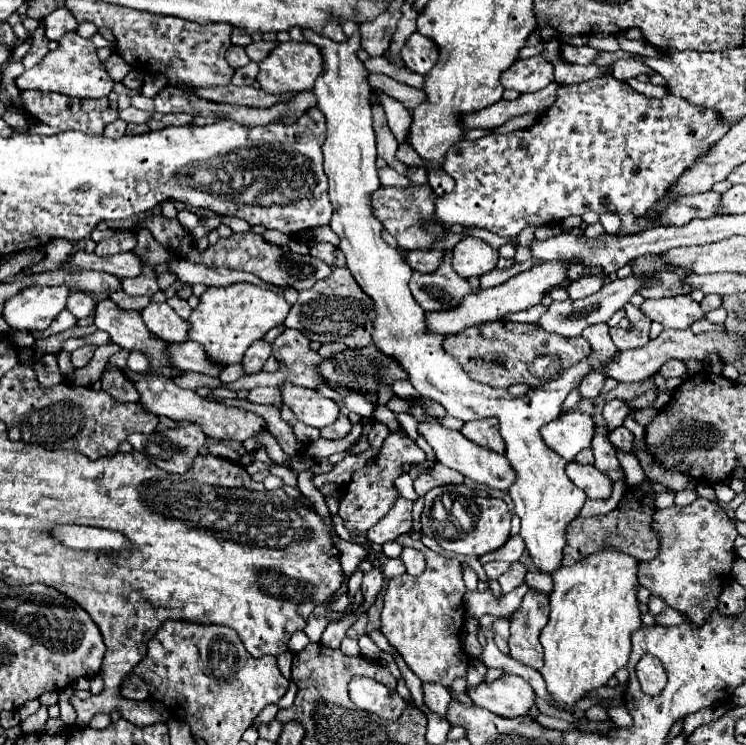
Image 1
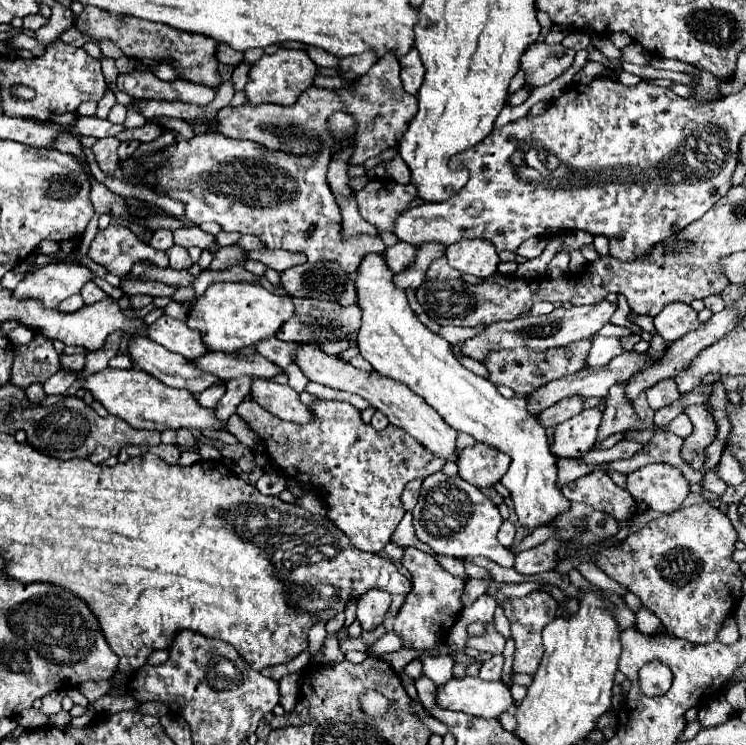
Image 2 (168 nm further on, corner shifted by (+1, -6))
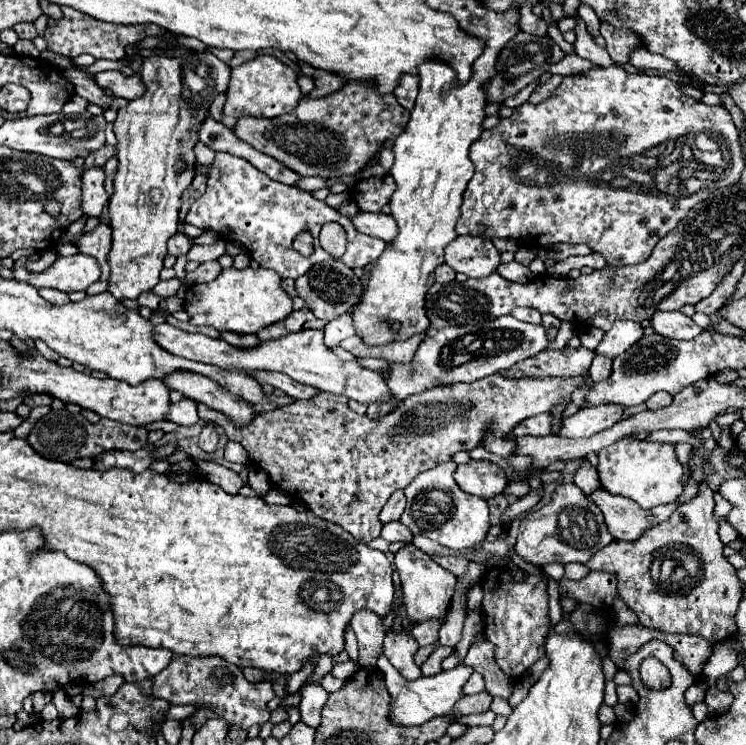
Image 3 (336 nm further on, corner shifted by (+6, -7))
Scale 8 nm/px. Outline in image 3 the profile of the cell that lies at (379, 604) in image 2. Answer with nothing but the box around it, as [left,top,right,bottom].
[352,610,384,668]

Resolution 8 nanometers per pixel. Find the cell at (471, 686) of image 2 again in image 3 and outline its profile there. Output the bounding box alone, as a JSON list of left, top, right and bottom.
[377,654,474,726]

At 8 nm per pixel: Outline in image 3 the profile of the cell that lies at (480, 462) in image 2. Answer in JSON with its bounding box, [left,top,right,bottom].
[454,460,508,500]

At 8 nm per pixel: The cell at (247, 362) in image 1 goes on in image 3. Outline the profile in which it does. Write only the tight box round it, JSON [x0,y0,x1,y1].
[198,426,218,452]

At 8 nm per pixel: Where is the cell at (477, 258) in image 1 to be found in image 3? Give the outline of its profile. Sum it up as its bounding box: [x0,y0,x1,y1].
[444,236,500,278]

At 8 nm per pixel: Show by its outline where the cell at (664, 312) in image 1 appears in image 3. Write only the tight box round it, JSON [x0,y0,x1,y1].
[652,310,702,340]

